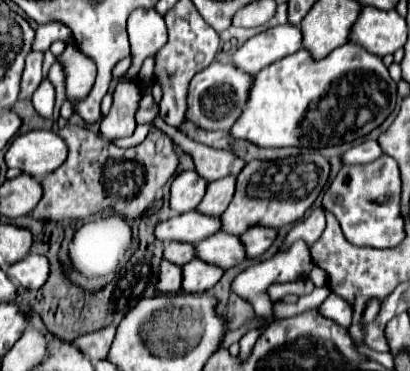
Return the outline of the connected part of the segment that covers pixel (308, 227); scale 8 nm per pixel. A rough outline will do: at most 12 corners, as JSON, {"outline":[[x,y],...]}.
{"outline":[[313,209],[309,217],[295,223],[285,235],[281,251],[295,241],[311,247],[325,229],[323,209]]}

